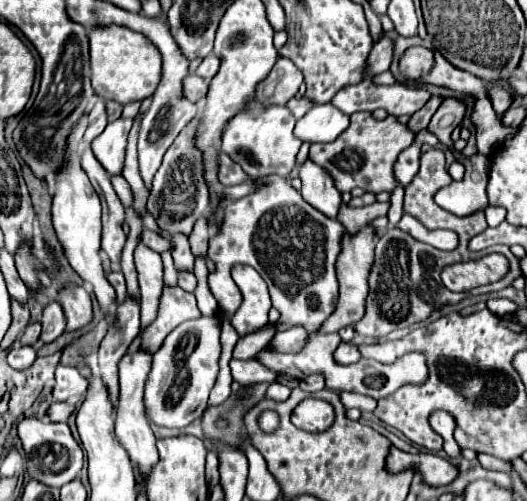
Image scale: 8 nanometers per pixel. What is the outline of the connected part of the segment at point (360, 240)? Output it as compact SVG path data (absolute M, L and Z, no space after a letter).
M365 224L359 232L349 234L345 230L341 238L341 252L335 262L335 272L337 272L337 282L339 282L339 302L333 312L323 324L323 332L339 332L345 326L353 326L365 316L365 306L367 306L367 294L369 294L369 274L373 268L373 250L375 250L375 238L377 230L371 224Z

